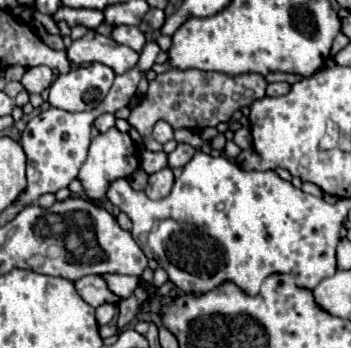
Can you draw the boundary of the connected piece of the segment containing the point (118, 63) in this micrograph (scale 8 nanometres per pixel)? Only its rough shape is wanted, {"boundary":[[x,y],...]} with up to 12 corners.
{"boundary":[[88,31],[66,49],[70,63],[104,63],[122,75],[140,53]]}

